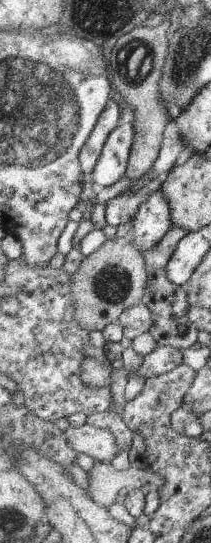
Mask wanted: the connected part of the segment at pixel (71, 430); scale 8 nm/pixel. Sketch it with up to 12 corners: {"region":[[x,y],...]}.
{"region":[[71,424],[65,433],[74,450],[96,462],[121,454],[111,430]]}

